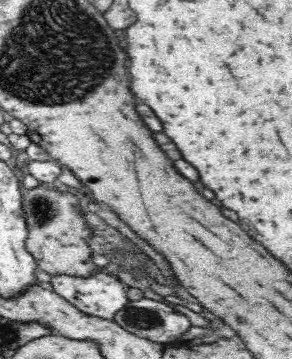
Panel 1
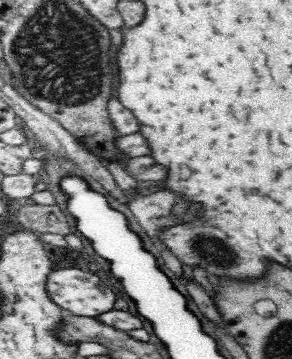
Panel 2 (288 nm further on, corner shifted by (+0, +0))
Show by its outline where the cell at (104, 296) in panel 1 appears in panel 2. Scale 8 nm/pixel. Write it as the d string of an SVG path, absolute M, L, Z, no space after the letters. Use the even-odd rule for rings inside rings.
M54 268L54 272L46 280L46 286L48 286L50 298L60 308L66 308L76 316L98 318L98 316L108 314L108 312L114 310L116 294L106 284L102 284L102 280L92 272L82 272L80 268Z

